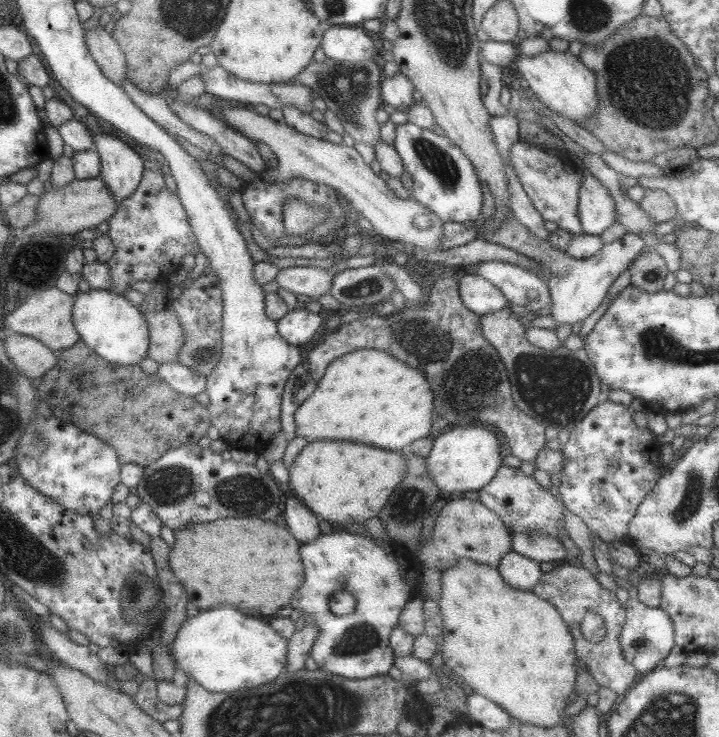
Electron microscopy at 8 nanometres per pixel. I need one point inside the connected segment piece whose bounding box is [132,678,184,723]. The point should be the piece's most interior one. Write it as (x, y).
(146, 698)

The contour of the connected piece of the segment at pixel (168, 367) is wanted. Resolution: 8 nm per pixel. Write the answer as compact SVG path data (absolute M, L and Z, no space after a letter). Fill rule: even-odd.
M178 361L159 364L156 375L169 384L173 391L184 396L198 396L207 387L207 376L194 372Z

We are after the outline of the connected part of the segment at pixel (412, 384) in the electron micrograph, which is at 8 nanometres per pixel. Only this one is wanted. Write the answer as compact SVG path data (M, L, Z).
M360 349L335 358L317 382L314 392L298 407L295 416L295 436L314 440L348 440L382 448L403 450L414 440L427 437L432 428L434 394L424 374L400 364L394 356L376 349Z

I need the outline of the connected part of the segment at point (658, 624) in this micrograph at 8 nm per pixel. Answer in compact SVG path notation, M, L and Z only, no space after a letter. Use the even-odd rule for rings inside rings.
M629 598L627 601L626 621L621 629L620 644L625 659L633 664L642 676L662 666L664 658L675 645L675 628L672 619L663 609L646 606L637 598Z

